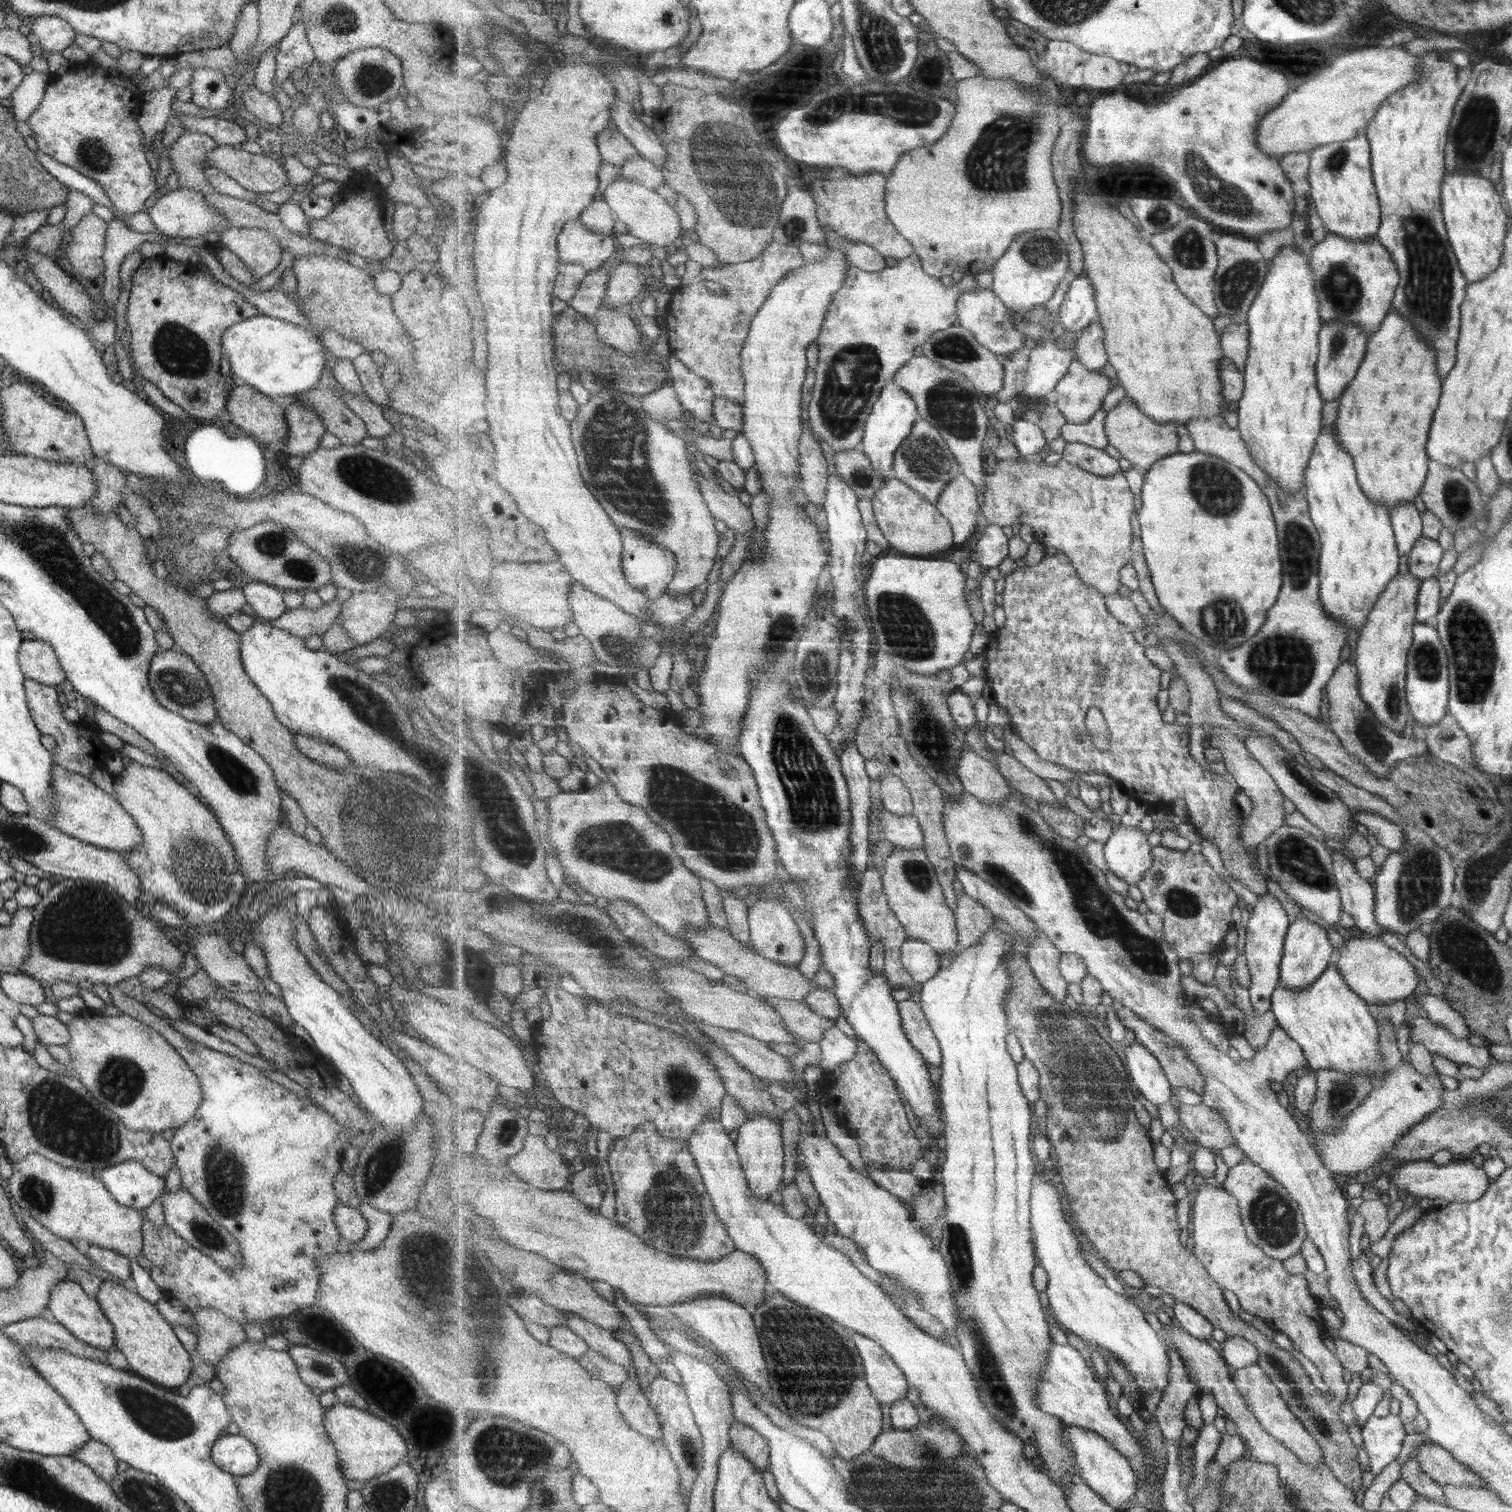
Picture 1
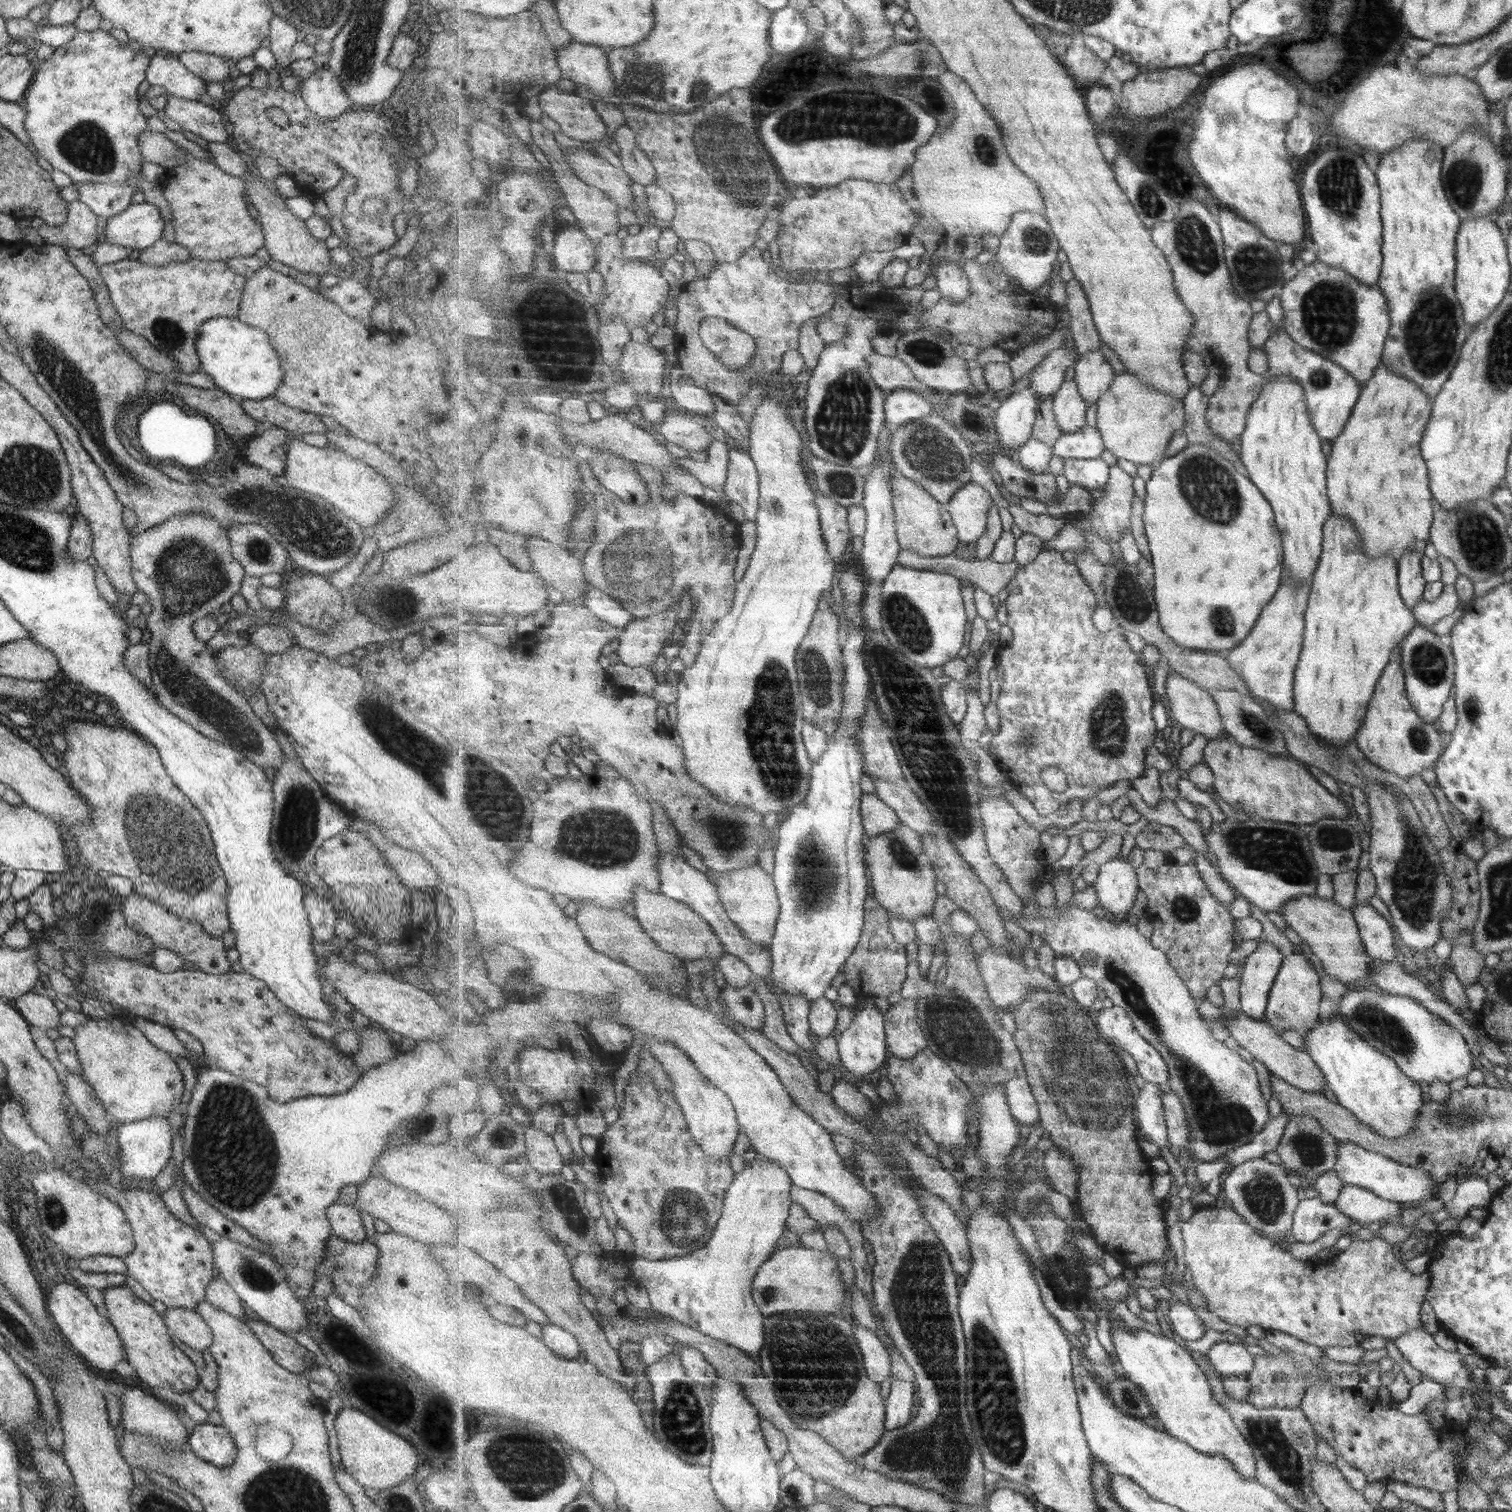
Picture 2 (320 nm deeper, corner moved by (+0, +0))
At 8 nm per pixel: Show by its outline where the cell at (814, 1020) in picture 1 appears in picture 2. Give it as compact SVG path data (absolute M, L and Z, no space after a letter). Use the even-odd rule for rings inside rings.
M726 985L723 999L728 1008L728 1018L753 1029L762 1029L766 1023L765 1005L755 994L753 985L734 988Z

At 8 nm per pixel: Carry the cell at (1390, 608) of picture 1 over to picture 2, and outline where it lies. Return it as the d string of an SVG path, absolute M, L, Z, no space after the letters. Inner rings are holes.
M1401 642L1390 654L1377 679L1353 742L1371 764L1399 778L1408 779L1419 774L1423 768L1434 768L1446 740L1441 732L1436 731L1430 723L1424 723L1411 708L1404 691L1399 646Z

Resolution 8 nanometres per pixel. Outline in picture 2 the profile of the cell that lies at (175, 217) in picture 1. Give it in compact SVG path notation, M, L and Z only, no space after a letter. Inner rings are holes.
M129 203L119 214L106 219L102 233L107 244L141 251L161 236L162 228L163 219L155 205Z

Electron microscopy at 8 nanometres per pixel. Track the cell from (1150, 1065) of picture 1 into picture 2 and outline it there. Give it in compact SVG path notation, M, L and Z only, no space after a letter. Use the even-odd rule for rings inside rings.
M1146 1082L1136 1091L1137 1120L1139 1130L1145 1133L1150 1142L1154 1142L1157 1147L1170 1146L1168 1137L1168 1124L1165 1119L1163 1090L1158 1084Z

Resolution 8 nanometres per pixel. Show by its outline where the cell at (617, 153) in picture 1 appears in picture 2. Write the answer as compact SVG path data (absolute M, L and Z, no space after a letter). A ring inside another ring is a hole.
M551 87L539 94L539 106L555 121L560 131L583 142L599 142L607 134L607 126L587 98Z

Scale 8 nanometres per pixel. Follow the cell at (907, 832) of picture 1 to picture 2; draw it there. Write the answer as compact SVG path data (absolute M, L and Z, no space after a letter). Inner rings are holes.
M864 794L861 814L864 815L864 827L869 837L893 832L901 824L896 810L883 802L877 794Z

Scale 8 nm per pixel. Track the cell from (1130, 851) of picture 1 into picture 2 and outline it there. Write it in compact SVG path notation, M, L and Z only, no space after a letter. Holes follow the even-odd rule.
M1117 854L1115 859L1100 866L1098 882L1094 885L1101 907L1113 917L1127 916L1140 890L1137 870Z

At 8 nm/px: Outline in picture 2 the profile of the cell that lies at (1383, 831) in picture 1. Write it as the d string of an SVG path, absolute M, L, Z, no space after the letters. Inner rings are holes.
M1225 733L1217 740L1207 739L1202 761L1214 772L1213 790L1236 811L1306 828L1322 818L1349 821L1348 809L1342 799L1329 794L1303 765L1289 755L1241 746L1233 735Z

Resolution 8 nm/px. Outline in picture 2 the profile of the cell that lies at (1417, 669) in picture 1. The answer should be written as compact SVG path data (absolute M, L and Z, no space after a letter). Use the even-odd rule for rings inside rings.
M1414 626L1400 641L1400 667L1404 680L1404 691L1411 708L1424 722L1437 720L1442 704L1453 690L1455 661L1450 646L1437 637L1431 628Z

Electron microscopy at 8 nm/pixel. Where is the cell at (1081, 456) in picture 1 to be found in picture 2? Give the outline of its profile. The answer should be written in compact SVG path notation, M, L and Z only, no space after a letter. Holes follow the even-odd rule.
M1101 458L1064 459L1064 476L1069 484L1077 484L1088 490L1102 489L1110 481L1110 467Z

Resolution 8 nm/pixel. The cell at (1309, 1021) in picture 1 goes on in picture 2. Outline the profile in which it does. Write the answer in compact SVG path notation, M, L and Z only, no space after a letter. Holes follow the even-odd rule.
M1336 1010L1331 1013L1329 1021L1325 1024L1318 1022L1313 1028L1306 1030L1304 1047L1305 1052L1321 1071L1328 1094L1339 1106L1346 1108L1357 1121L1369 1127L1375 1134L1385 1138L1405 1136L1413 1127L1413 1121L1422 1105L1418 1083L1407 1078L1390 1058L1377 1052L1370 1044L1349 1030Z

